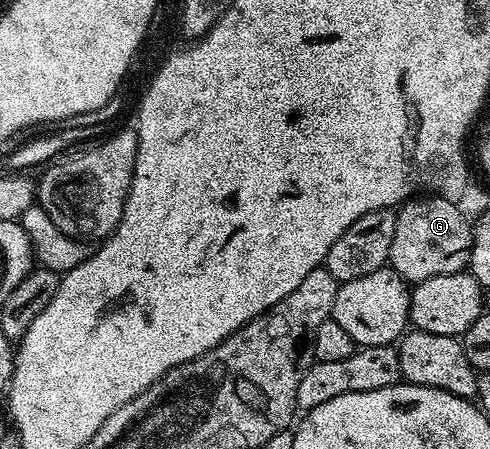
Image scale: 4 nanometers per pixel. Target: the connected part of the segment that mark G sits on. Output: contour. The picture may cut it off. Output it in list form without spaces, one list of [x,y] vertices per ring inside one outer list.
[[[420,195],[399,206],[394,227],[394,243],[390,243],[388,265],[399,277],[409,283],[434,279],[434,275],[450,275],[469,268],[472,259],[473,226],[468,225],[461,206],[454,201],[435,195]]]

